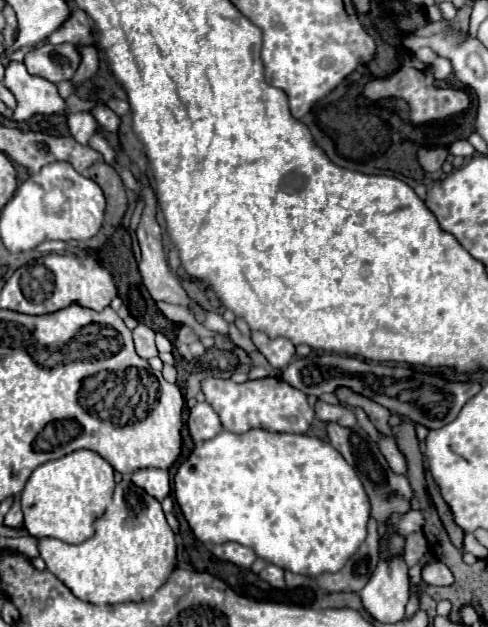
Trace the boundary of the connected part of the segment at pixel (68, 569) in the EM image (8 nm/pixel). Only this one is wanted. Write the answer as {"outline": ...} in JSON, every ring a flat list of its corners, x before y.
{"outline":[[122,477,116,483,112,503,108,505,104,515,94,521,92,537,88,537,80,545,70,545,52,537,40,537,38,551,46,563,46,569,54,573,78,599,88,603,126,603,150,599,158,591,158,587,166,583,176,563,176,537,166,523,160,503,144,493,144,489,134,485,130,477]]}

